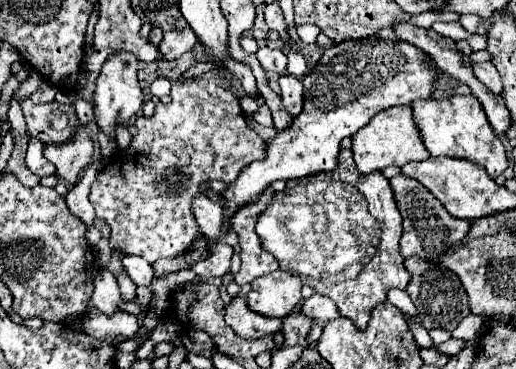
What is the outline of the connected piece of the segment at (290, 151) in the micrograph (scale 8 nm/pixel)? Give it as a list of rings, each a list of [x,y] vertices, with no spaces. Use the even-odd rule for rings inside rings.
[[[378,36],[374,38],[362,38],[362,40],[350,40],[350,42],[340,42],[330,46],[318,66],[312,68],[312,72],[304,78],[304,108],[300,116],[296,116],[286,130],[278,130],[278,134],[270,140],[266,140],[266,158],[246,166],[238,178],[228,184],[220,194],[224,198],[222,210],[224,210],[224,220],[226,226],[230,224],[230,218],[246,204],[256,202],[260,194],[276,180],[300,180],[306,176],[314,176],[320,172],[330,172],[336,168],[338,152],[340,152],[340,140],[344,136],[354,136],[362,126],[370,122],[370,118],[386,108],[400,106],[400,104],[410,104],[418,98],[430,98],[432,86],[438,78],[438,70],[432,66],[430,58],[410,46],[408,42],[392,42],[392,40],[382,40]]]

